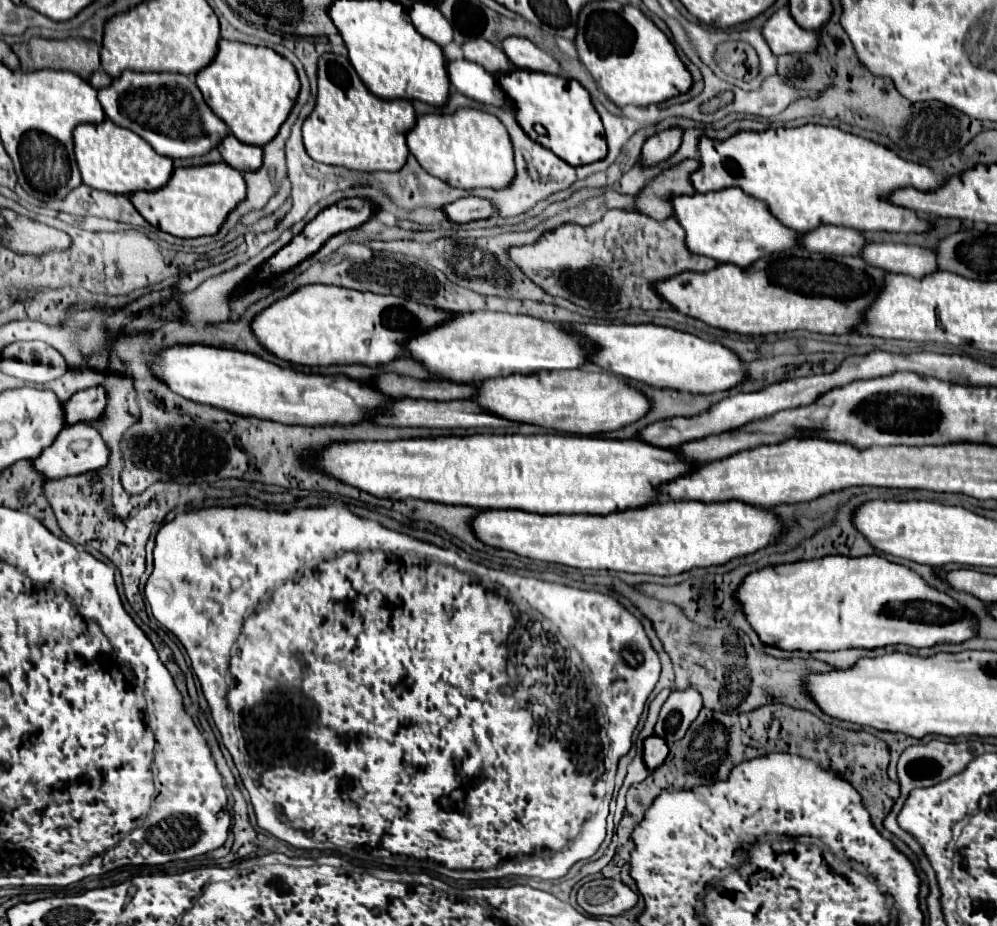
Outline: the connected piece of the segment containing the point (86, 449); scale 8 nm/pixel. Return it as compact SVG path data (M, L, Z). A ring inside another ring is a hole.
M80 422L80 424L72 424L72 426L66 426L56 442L46 448L40 458L34 460L34 466L38 468L38 472L42 472L46 478L64 478L64 476L76 476L76 474L84 474L84 472L92 472L92 470L100 470L108 464L110 460L110 448L106 446L104 438L100 436L100 432L86 424L86 422Z

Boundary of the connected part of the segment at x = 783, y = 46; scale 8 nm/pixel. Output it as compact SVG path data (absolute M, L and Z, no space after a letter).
M780 8L774 12L762 30L766 42L770 44L770 50L780 54L804 54L804 52L816 52L820 44L820 30L806 30L800 28L794 20L788 8Z

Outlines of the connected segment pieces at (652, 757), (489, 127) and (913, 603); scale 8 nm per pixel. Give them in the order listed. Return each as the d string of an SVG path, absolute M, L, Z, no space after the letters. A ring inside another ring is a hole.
M652 734L644 740L644 762L650 770L658 768L668 756L668 746L666 746L666 740Z
M460 108L454 114L424 114L406 134L408 148L420 166L454 188L504 190L514 180L514 152L504 124L482 110Z
M824 556L818 560L770 566L748 574L736 598L760 640L782 650L874 650L896 644L930 648L936 644L962 644L978 634L978 620L960 602L928 586L914 570L888 562L882 556Z

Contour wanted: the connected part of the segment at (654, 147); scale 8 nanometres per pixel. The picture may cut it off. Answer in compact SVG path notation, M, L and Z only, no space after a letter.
M670 128L664 130L652 138L648 138L642 146L642 154L640 154L640 162L642 166L656 166L664 160L668 160L682 142L682 130L680 128Z

